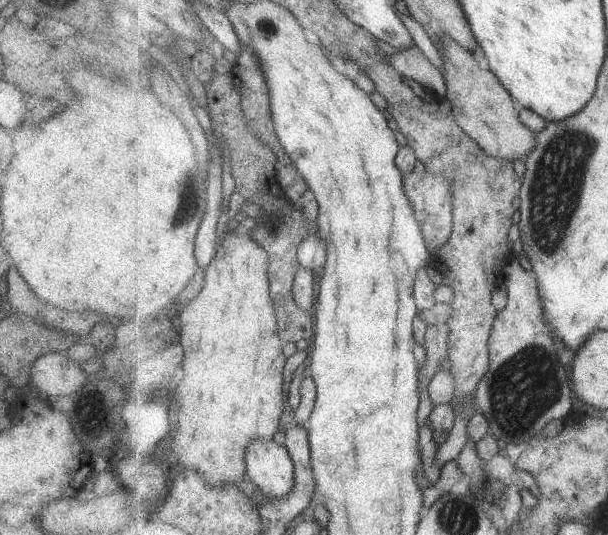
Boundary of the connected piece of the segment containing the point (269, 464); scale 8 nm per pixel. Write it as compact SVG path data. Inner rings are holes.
M257 439L247 447L247 476L268 499L291 497L297 485L292 455L284 445Z

